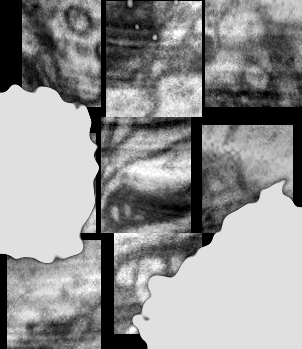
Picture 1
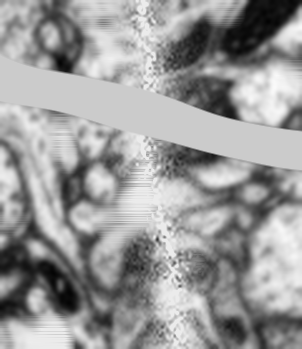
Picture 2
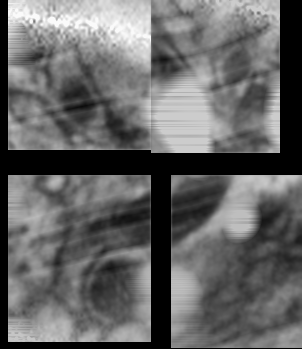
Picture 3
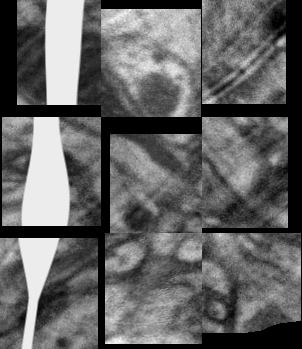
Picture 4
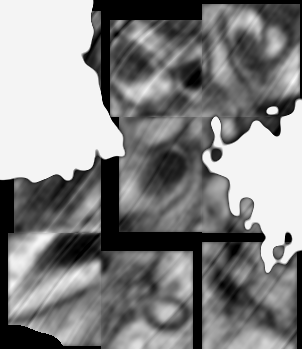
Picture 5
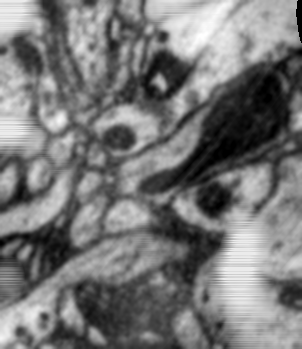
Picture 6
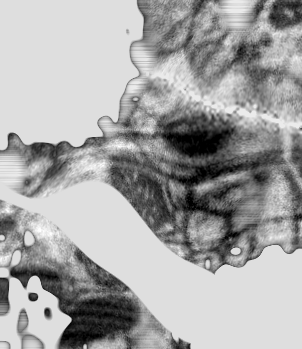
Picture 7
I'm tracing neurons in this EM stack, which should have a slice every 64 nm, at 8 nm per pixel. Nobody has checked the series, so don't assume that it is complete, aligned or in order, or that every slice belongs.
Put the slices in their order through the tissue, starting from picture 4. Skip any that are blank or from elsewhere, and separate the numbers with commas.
4, 6, 1, 5, 3, 2, 7

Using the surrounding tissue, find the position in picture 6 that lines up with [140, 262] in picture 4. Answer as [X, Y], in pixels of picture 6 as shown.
[44, 127]

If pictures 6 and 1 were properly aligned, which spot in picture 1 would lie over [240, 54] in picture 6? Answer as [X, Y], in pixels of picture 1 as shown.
[20, 317]

